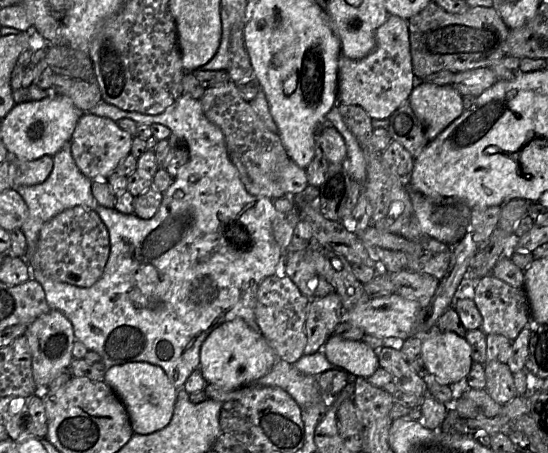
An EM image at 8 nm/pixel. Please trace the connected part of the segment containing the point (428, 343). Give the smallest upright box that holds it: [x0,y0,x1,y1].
[420,330,473,385]

